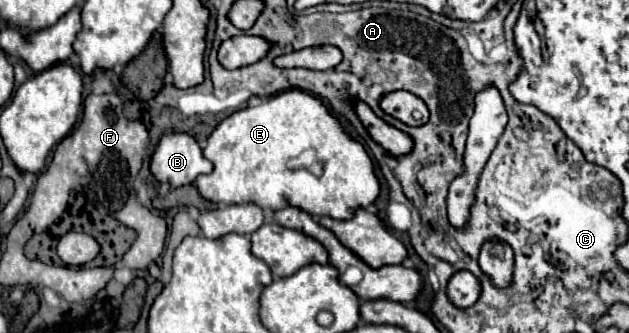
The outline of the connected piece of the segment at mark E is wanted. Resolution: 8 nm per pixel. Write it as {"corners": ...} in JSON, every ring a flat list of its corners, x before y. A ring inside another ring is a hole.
{"corners":[[282,91,278,95,264,97,258,105,232,113,208,137,204,157,214,163,214,171,210,175,200,175,196,179,196,187,204,199,214,203,258,203,258,207,268,207,274,211,290,205,310,213,312,217,328,215,334,219,352,219,358,209,366,209,380,195,380,183,374,173,374,163,366,149,346,133,342,123,330,113,324,101,316,95,310,95,308,91],[310,147,318,151,318,159,324,163,322,177,314,177,306,169,286,169,288,159,298,157,298,153]]}

